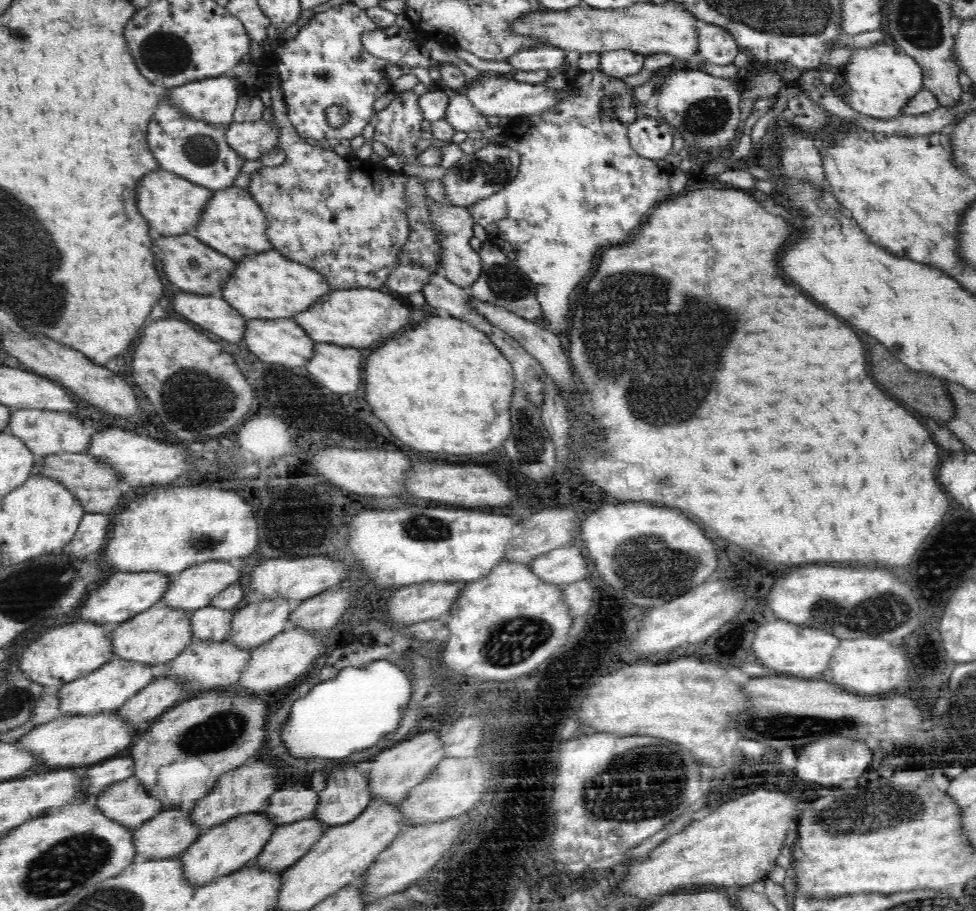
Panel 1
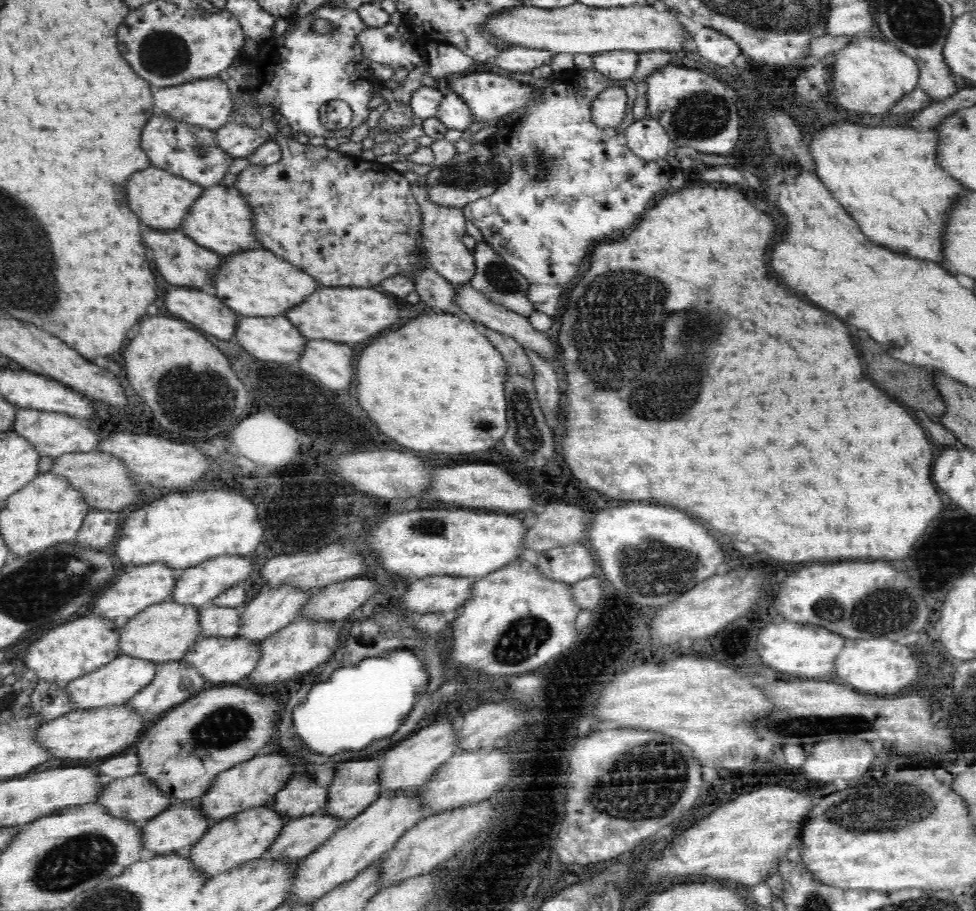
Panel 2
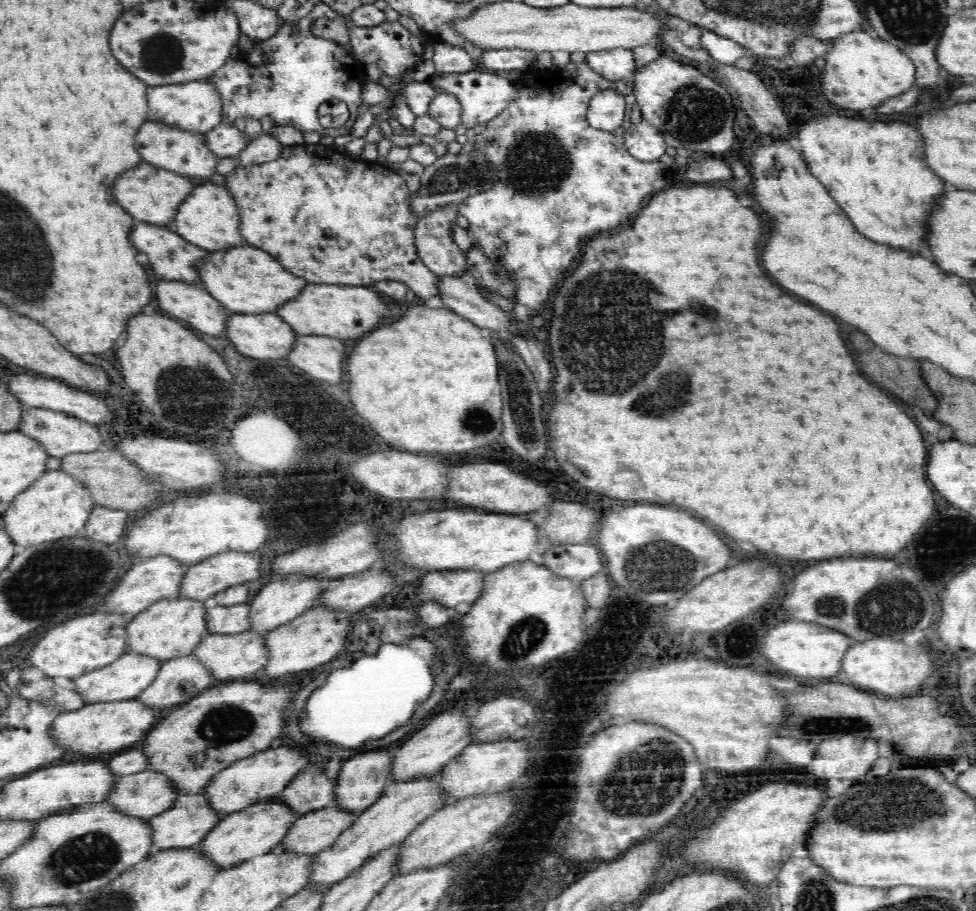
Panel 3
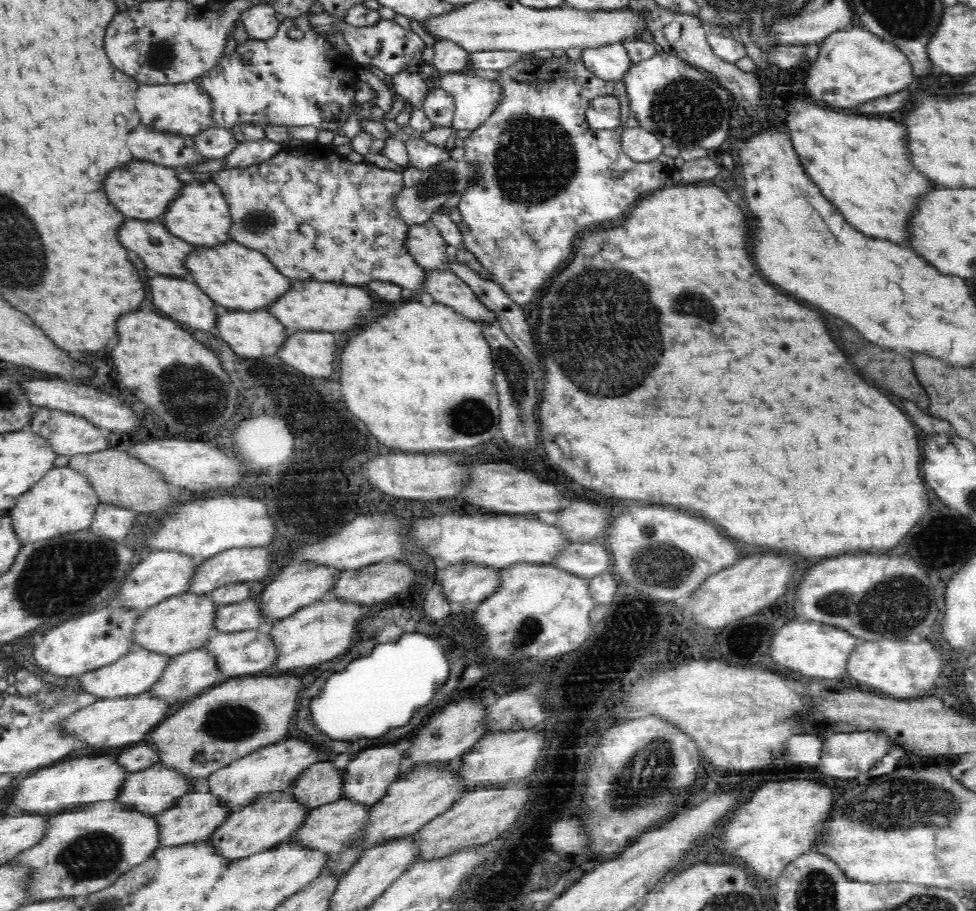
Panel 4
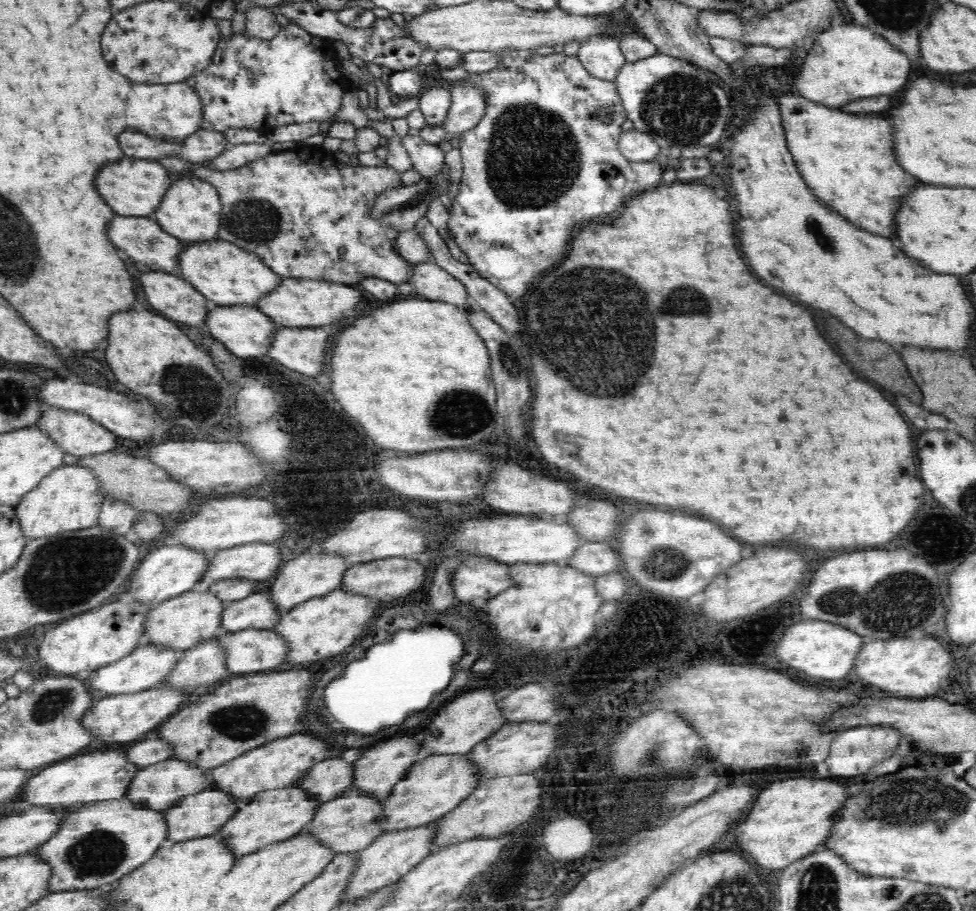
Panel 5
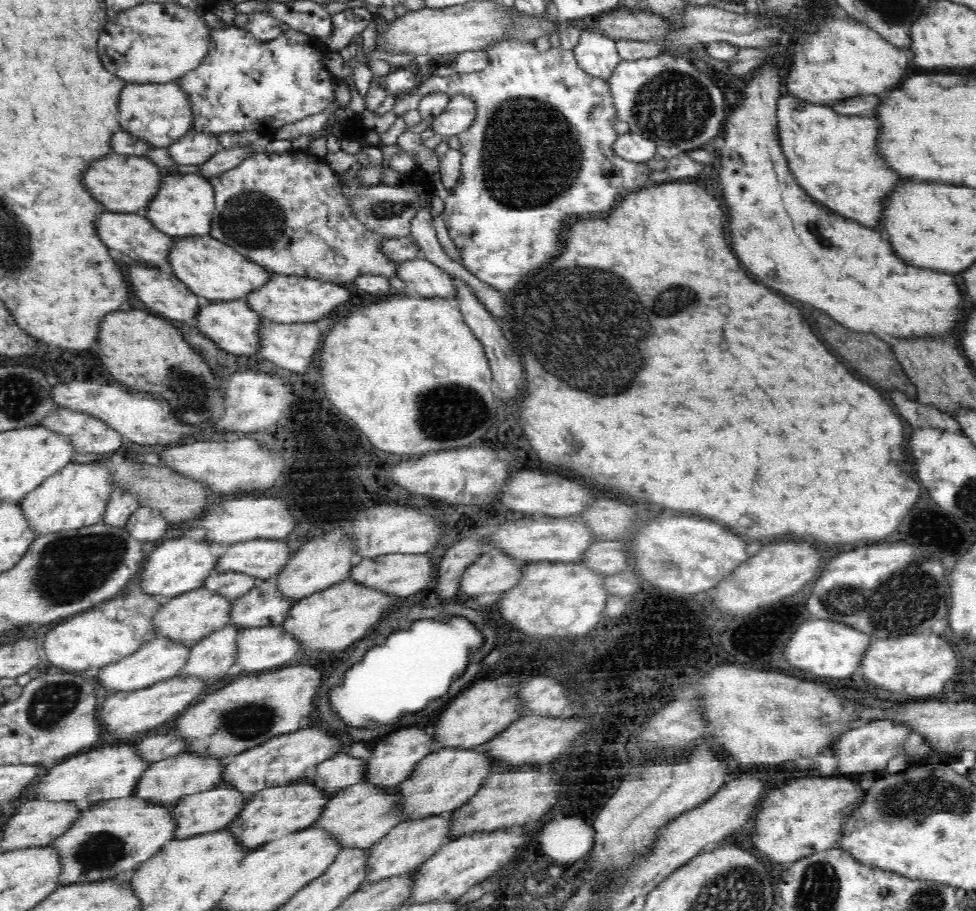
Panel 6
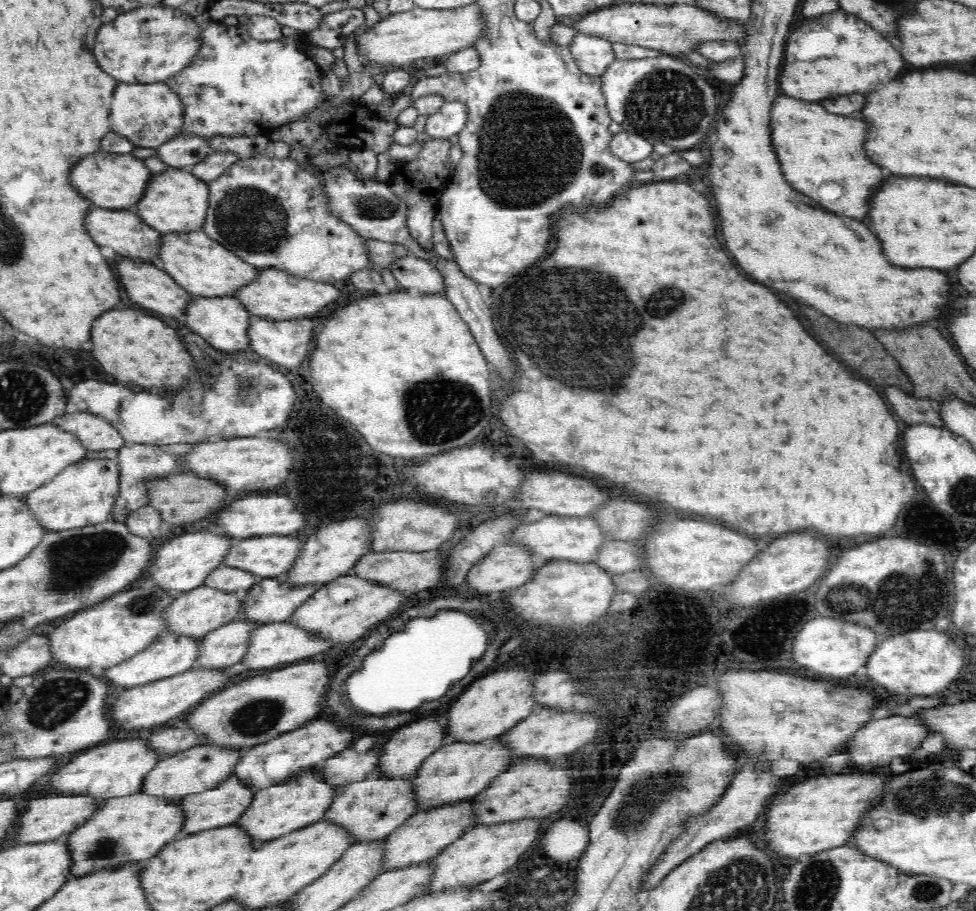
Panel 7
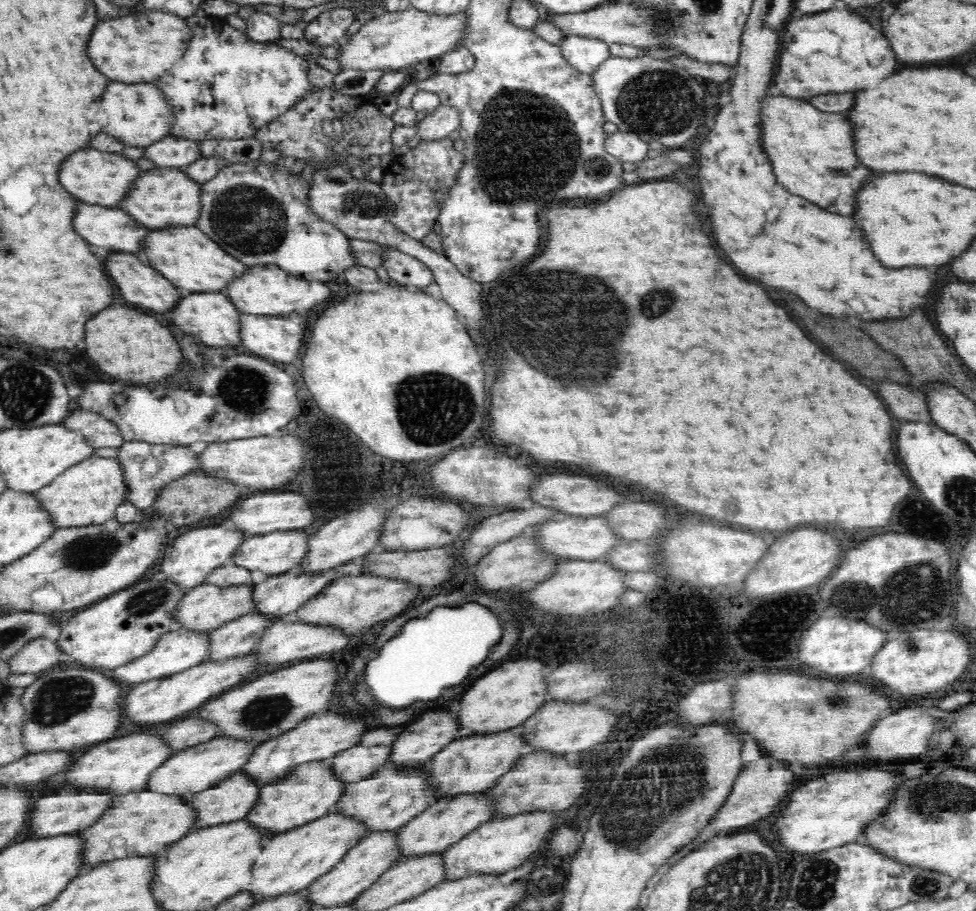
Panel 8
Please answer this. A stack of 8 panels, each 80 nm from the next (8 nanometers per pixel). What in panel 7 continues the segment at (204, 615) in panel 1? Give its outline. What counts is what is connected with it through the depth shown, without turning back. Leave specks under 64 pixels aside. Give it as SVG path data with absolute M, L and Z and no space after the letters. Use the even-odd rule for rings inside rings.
M281 577L262 579L241 595L236 620L248 621L254 626L286 622L294 609L314 591L316 587L290 591L290 587L283 586Z

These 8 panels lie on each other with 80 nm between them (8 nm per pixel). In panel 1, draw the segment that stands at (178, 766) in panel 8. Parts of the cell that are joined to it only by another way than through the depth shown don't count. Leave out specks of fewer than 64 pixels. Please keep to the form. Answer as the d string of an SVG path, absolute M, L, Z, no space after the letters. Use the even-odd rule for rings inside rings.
M132 774L126 780L108 786L95 804L102 815L128 832L139 830L161 811L158 803L150 798Z

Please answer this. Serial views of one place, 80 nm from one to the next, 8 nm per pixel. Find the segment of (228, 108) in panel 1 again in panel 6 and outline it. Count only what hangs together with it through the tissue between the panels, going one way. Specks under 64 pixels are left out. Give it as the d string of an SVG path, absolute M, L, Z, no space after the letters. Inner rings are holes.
M169 82L166 84L128 84L120 100L120 118L122 118L120 124L124 131L129 131L138 138L144 138L146 142L154 146L169 147L194 129L196 116L190 95L177 82Z

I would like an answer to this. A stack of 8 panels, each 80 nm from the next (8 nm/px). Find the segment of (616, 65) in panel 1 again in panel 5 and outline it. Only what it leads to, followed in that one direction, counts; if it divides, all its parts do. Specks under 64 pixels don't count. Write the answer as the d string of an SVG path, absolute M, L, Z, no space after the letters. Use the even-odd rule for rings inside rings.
M618 38L582 43L577 57L589 74L600 80L615 81L627 63Z

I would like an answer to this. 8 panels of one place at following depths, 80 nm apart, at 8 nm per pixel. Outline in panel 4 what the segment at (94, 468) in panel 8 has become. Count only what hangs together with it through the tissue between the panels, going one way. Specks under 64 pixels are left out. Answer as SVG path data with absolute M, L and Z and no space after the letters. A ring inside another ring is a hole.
M53 466L42 480L23 493L8 510L10 527L20 546L53 539L88 529L98 504L98 497L94 495L94 489L86 483L84 476L68 467Z

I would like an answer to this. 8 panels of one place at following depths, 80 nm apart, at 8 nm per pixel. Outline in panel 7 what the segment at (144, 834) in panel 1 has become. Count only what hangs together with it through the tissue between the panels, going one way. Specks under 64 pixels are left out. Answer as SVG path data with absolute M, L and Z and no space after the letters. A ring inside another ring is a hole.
M228 777L221 782L216 788L206 789L206 792L183 796L178 802L178 810L182 811L183 826L180 829L179 838L197 835L204 830L212 828L222 828L228 824L234 824L242 816L250 804L250 796L253 791L248 792L246 787L238 783L236 779Z

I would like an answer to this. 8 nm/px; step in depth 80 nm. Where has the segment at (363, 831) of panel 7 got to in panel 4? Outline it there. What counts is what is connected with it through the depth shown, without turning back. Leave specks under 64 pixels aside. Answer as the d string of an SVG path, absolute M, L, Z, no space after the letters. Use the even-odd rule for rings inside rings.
M344 799L312 809L307 812L304 820L300 822L288 841L310 851L327 854L340 852L344 848L344 842L350 840L363 828L368 809Z

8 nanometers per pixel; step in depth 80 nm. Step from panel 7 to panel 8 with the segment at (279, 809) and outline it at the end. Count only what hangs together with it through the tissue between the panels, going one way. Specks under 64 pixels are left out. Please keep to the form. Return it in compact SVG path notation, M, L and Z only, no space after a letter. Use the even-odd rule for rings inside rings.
M327 762L302 764L286 778L262 788L256 804L250 808L246 820L252 828L270 834L270 838L306 826L329 814L342 794L342 784L332 775Z

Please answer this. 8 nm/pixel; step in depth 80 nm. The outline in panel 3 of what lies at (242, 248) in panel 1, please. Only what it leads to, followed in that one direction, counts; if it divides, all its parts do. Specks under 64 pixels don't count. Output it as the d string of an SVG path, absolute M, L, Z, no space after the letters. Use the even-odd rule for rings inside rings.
M204 183L182 204L181 211L177 214L178 220L170 229L176 230L186 240L212 254L228 252L232 248L248 245L244 235L245 218L242 217L241 211L242 206L238 205L238 198L225 184Z

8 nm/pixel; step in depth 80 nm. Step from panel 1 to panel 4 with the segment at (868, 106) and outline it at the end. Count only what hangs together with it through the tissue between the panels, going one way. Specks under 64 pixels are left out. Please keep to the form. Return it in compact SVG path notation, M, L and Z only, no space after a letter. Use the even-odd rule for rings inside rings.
M860 27L836 32L830 36L820 50L818 62L813 63L806 78L807 88L813 98L818 98L837 106L856 110L882 96L902 92L914 80L913 66L894 44L880 40L878 36Z

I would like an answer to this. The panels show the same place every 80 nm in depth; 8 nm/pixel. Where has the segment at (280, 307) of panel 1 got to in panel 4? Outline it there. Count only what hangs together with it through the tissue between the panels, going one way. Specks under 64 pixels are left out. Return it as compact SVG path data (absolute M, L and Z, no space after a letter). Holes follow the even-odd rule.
M234 240L212 248L197 247L197 251L188 259L190 279L223 311L254 312L268 309L281 296L287 295L295 283L284 276L262 252L242 246Z

